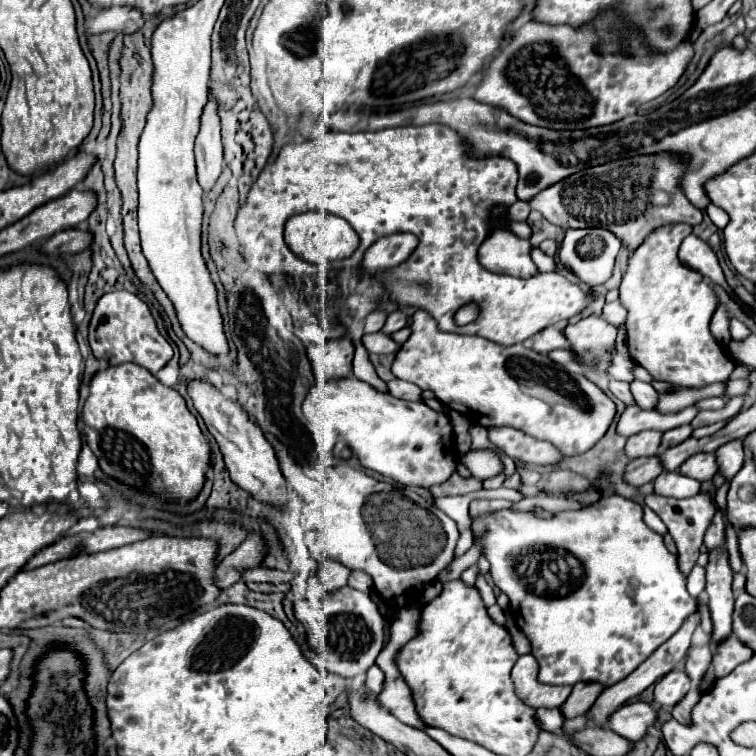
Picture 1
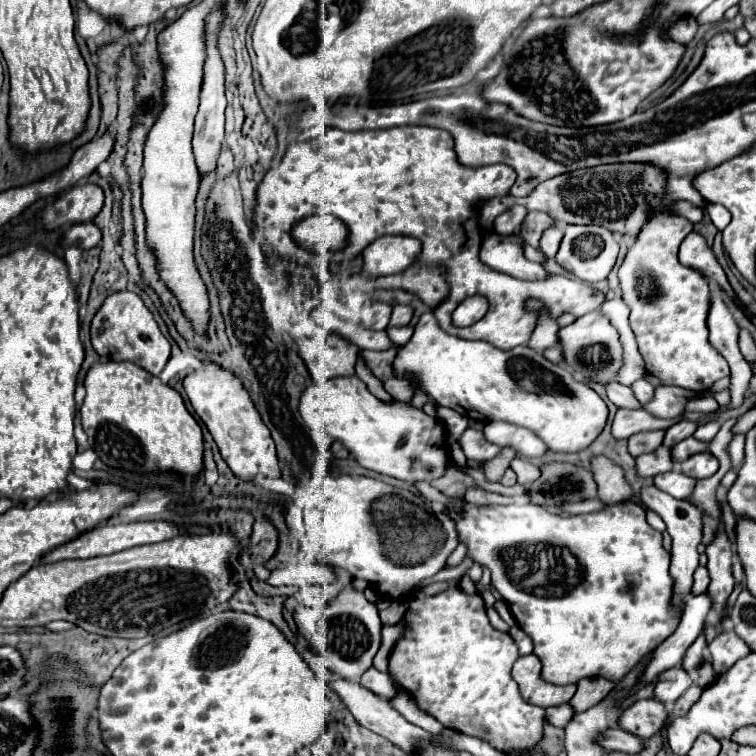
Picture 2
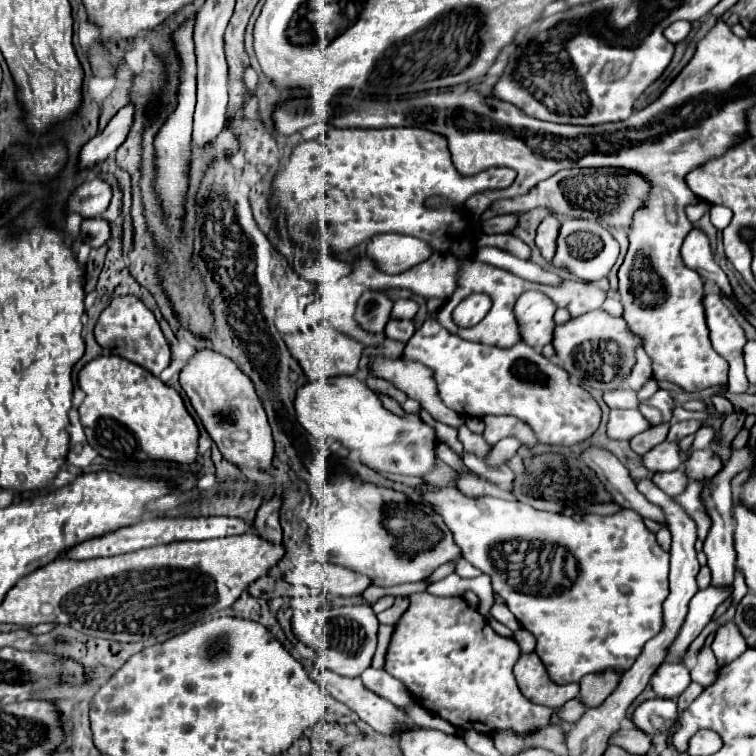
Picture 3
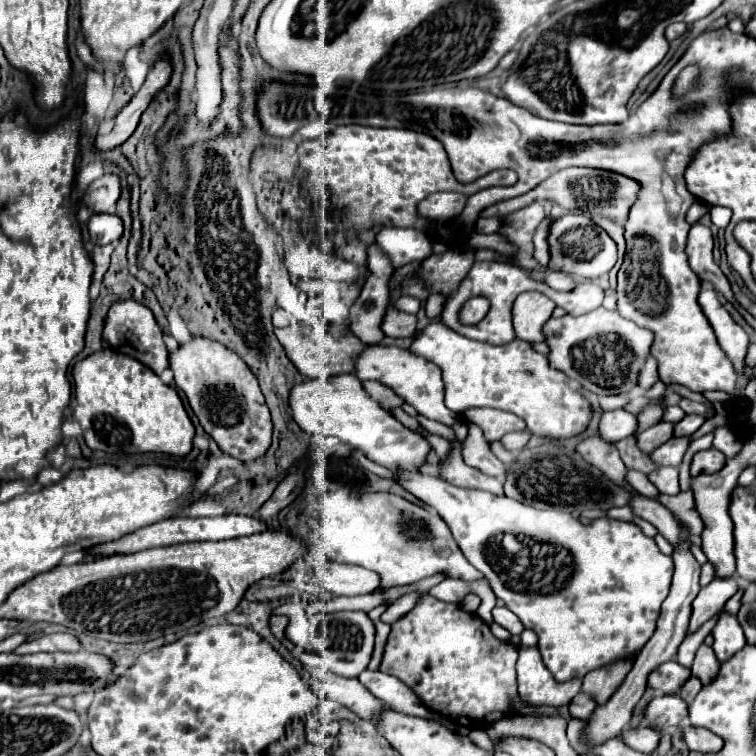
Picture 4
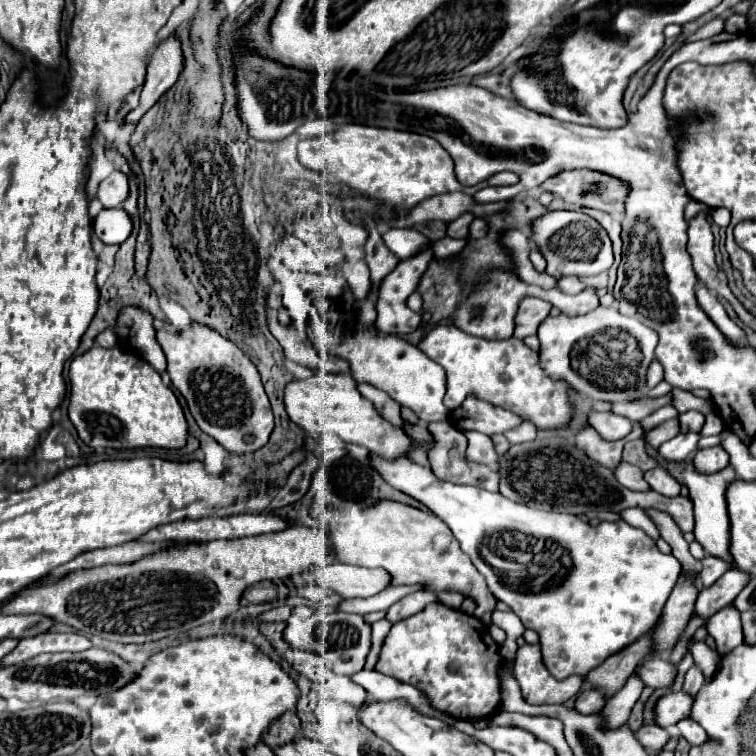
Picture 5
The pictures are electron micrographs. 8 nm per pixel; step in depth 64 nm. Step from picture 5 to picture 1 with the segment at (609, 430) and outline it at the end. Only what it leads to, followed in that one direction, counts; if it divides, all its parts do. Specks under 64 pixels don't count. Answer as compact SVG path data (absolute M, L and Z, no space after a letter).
M628 406L618 418L616 432L626 438L644 430L666 432L680 424L690 424L696 414L698 414L696 406L688 406L686 410L676 412L676 414L660 414L656 410L642 410L640 406Z

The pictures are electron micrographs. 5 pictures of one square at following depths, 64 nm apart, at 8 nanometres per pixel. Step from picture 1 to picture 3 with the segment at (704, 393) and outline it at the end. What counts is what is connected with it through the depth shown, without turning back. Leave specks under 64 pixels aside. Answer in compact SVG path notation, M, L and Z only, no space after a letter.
M658 390L646 404L658 408L662 412L662 416L664 416L666 422L672 418L672 408L676 406L676 402L672 400L672 394L668 390Z

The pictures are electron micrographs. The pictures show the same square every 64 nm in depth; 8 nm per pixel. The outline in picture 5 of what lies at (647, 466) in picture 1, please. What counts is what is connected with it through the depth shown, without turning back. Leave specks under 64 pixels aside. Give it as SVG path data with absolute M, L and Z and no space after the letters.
M688 432L688 434L678 434L676 438L668 440L658 448L660 456L666 456L666 460L686 460L692 452L698 448L698 440L702 436L698 432Z

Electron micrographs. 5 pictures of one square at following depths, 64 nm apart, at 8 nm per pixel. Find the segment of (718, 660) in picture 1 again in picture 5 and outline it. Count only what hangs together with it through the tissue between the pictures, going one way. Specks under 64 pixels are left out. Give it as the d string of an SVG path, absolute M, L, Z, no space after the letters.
M730 604L712 614L706 620L708 636L716 640L716 650L720 656L726 656L732 648L742 644L742 626L740 626L740 612Z

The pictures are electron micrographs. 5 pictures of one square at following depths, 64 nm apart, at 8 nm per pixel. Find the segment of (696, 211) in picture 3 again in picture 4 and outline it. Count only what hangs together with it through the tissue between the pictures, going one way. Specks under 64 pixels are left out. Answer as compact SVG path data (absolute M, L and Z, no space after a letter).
M696 200L686 213L686 221L689 224L696 224L710 208L704 204L704 202Z

